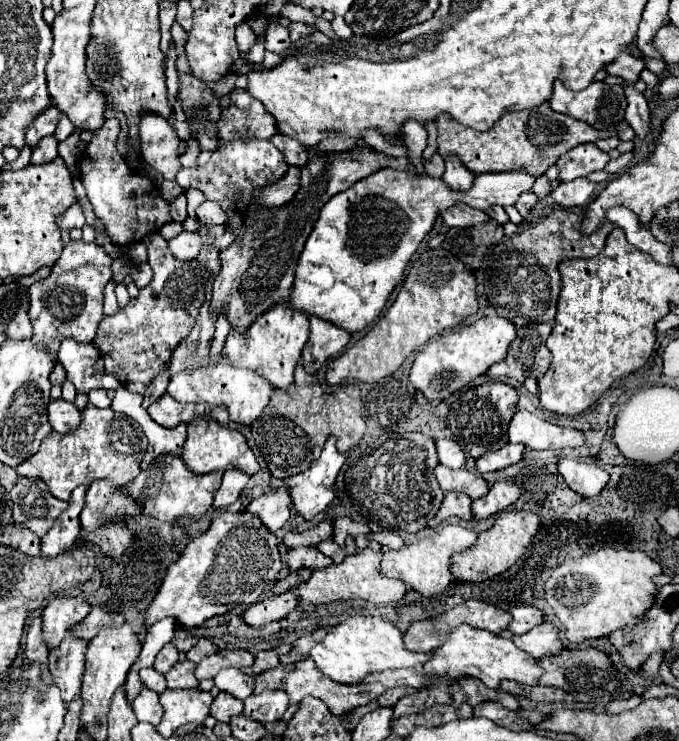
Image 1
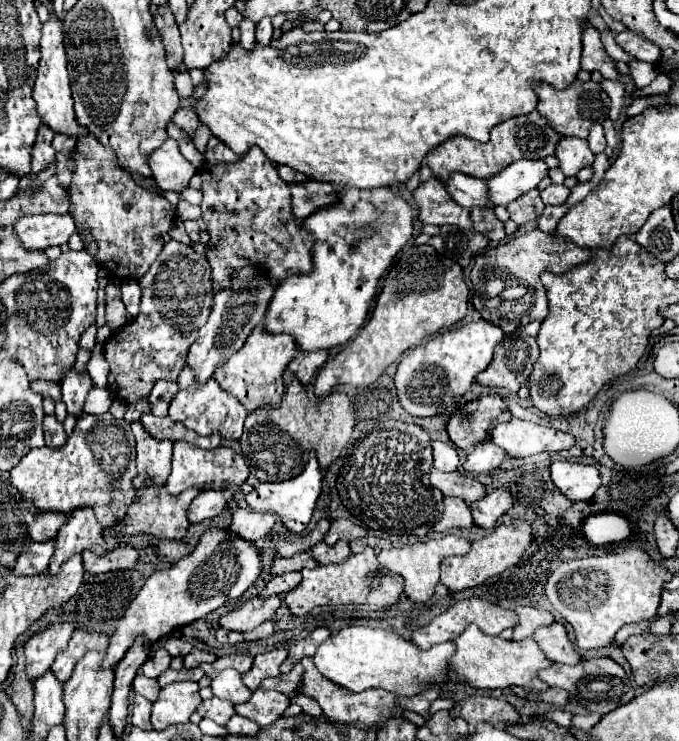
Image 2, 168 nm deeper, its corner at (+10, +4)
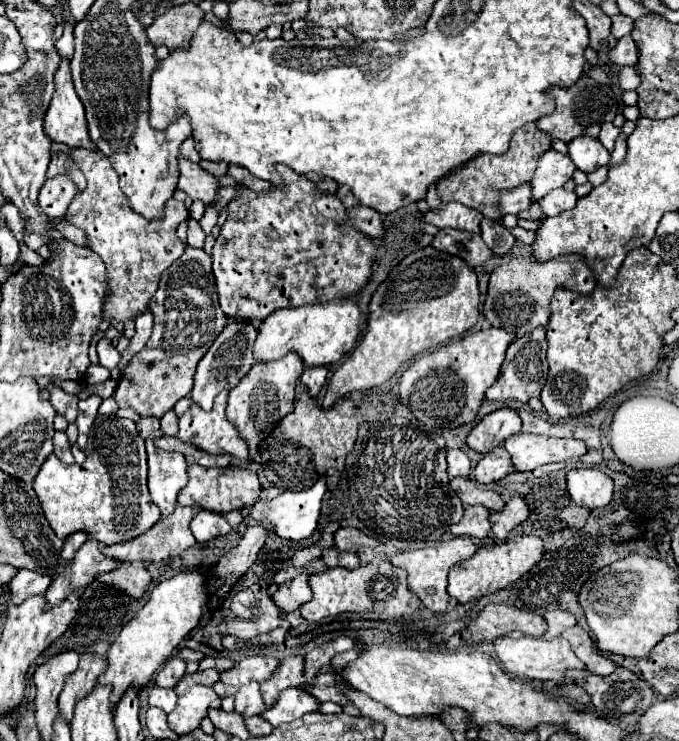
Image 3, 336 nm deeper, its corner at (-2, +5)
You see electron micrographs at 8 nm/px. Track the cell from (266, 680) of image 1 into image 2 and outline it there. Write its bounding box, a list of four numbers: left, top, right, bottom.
[262,664,304,698]

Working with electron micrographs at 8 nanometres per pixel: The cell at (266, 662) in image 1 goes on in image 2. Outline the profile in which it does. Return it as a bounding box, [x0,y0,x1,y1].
[242,648,286,690]

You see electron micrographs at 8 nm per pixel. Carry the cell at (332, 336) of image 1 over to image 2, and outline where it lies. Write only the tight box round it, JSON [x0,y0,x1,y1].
[288,350,328,384]

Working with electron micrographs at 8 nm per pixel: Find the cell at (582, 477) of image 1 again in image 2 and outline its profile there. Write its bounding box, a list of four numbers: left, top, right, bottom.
[552,462,600,502]

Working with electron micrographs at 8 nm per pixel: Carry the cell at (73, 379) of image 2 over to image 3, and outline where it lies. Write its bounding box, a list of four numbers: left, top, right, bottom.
[76,393,102,449]

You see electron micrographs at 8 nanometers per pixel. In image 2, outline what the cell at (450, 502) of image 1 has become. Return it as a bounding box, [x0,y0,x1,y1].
[434,498,472,532]

